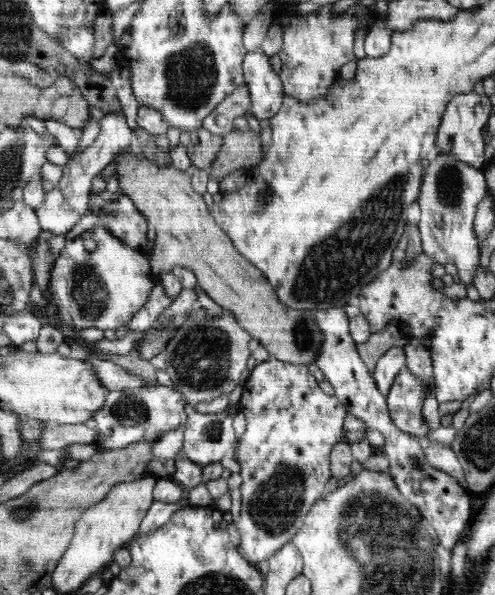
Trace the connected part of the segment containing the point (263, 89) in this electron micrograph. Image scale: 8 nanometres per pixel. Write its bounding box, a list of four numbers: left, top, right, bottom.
[243,49,285,120]

